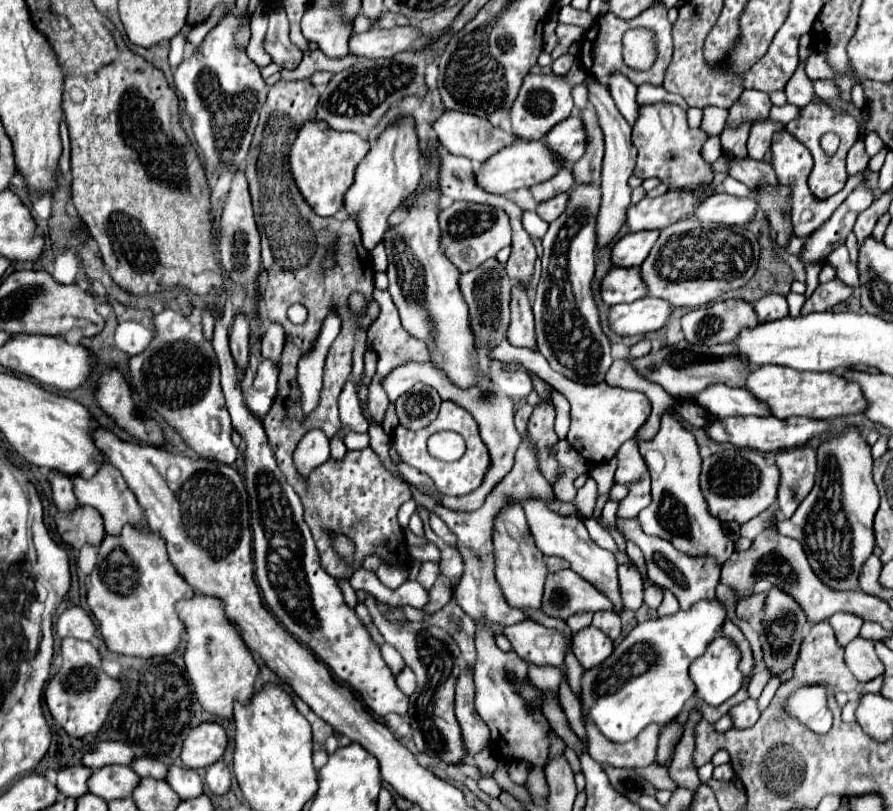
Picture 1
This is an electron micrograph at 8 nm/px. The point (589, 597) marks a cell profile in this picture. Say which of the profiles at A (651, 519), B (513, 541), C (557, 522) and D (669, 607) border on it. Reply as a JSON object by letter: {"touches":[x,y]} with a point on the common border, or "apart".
{"A":"apart","B":{"touches":[543,591]},"C":{"touches":[594,587]},"D":"apart"}

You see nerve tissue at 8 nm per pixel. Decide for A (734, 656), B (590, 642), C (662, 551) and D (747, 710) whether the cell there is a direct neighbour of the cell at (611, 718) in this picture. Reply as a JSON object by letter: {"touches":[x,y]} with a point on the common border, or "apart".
{"A":{"touches":[694,660]},"B":{"touches":[601,662]},"C":{"touches":[696,602]},"D":"apart"}

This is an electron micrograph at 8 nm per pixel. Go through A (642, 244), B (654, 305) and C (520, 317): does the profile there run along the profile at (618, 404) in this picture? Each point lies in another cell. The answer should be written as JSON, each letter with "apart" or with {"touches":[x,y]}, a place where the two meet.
{"A":"apart","B":"apart","C":{"touches":[519,346]}}

